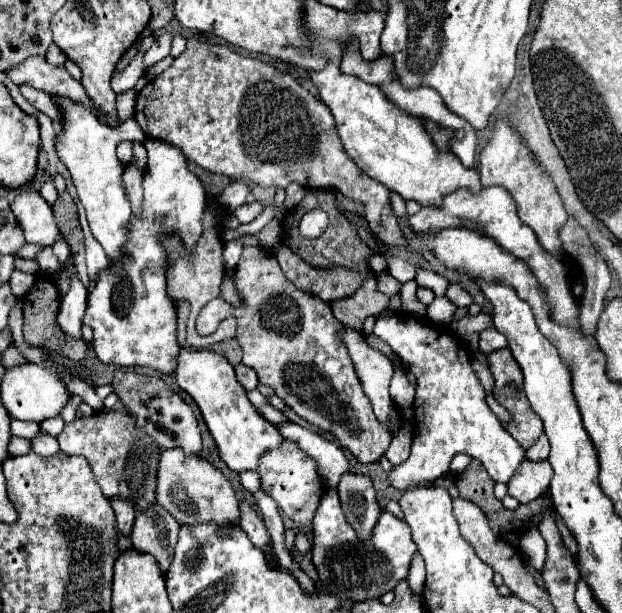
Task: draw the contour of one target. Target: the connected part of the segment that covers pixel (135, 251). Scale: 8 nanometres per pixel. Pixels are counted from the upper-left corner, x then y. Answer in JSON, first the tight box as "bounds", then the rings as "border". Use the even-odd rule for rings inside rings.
{"bounds":[83,138,205,374],"border":[[[147,138],[143,142],[147,148],[147,166],[143,176],[143,210],[141,214],[131,216],[129,238],[125,244],[125,252],[131,254],[131,262],[125,266],[111,266],[101,272],[87,298],[87,312],[83,316],[83,324],[93,328],[93,348],[101,362],[119,364],[119,366],[149,366],[163,374],[173,374],[175,358],[177,358],[177,312],[175,302],[165,292],[165,266],[167,256],[161,248],[159,236],[165,232],[177,232],[187,248],[193,248],[197,236],[201,236],[201,216],[205,208],[205,190],[195,174],[189,172],[187,160],[179,148],[167,146],[161,140]]]}

